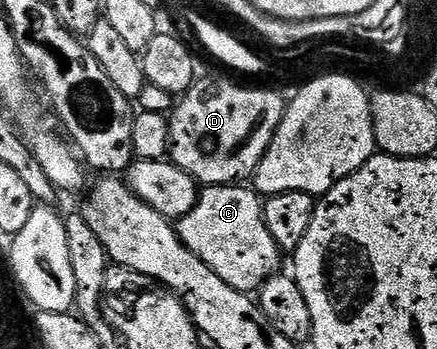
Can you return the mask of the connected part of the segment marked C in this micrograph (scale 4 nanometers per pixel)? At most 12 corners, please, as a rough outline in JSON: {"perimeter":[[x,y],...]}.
{"perimeter":[[206,186],[181,242],[224,284],[254,292],[284,254],[263,199]]}

